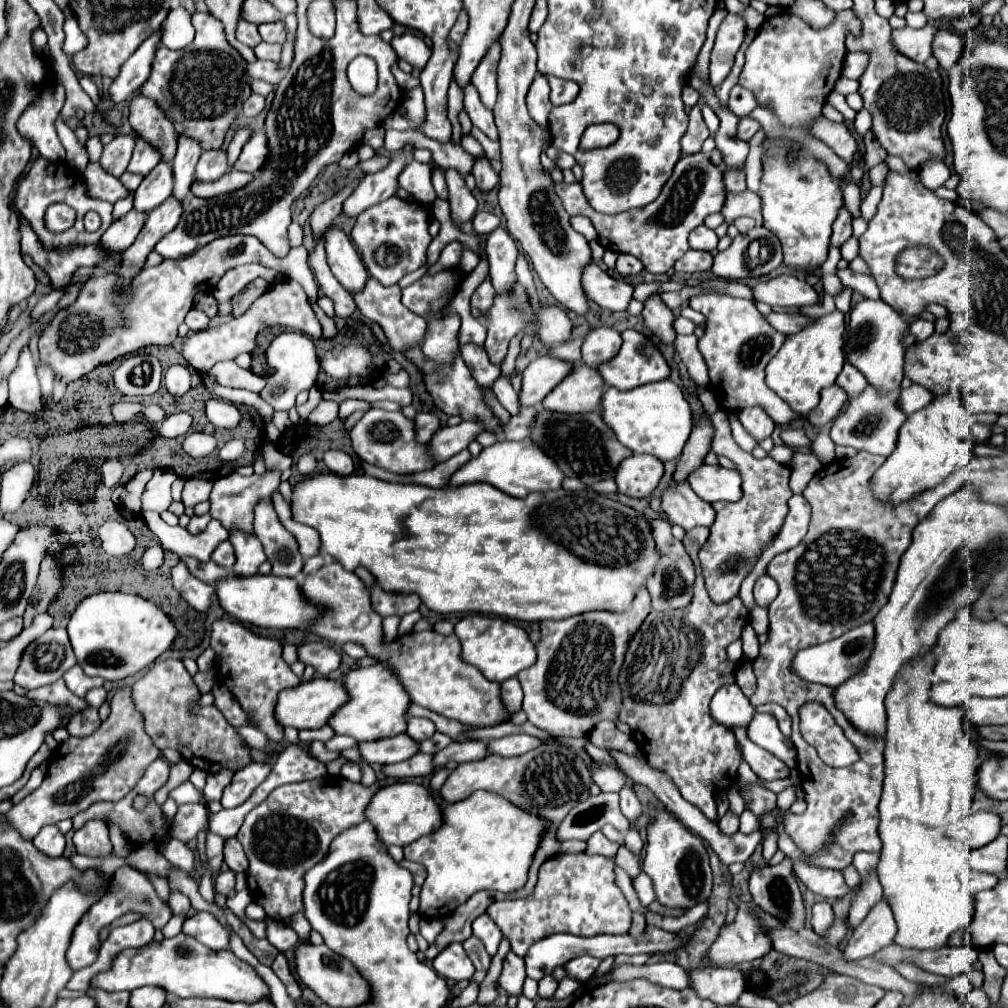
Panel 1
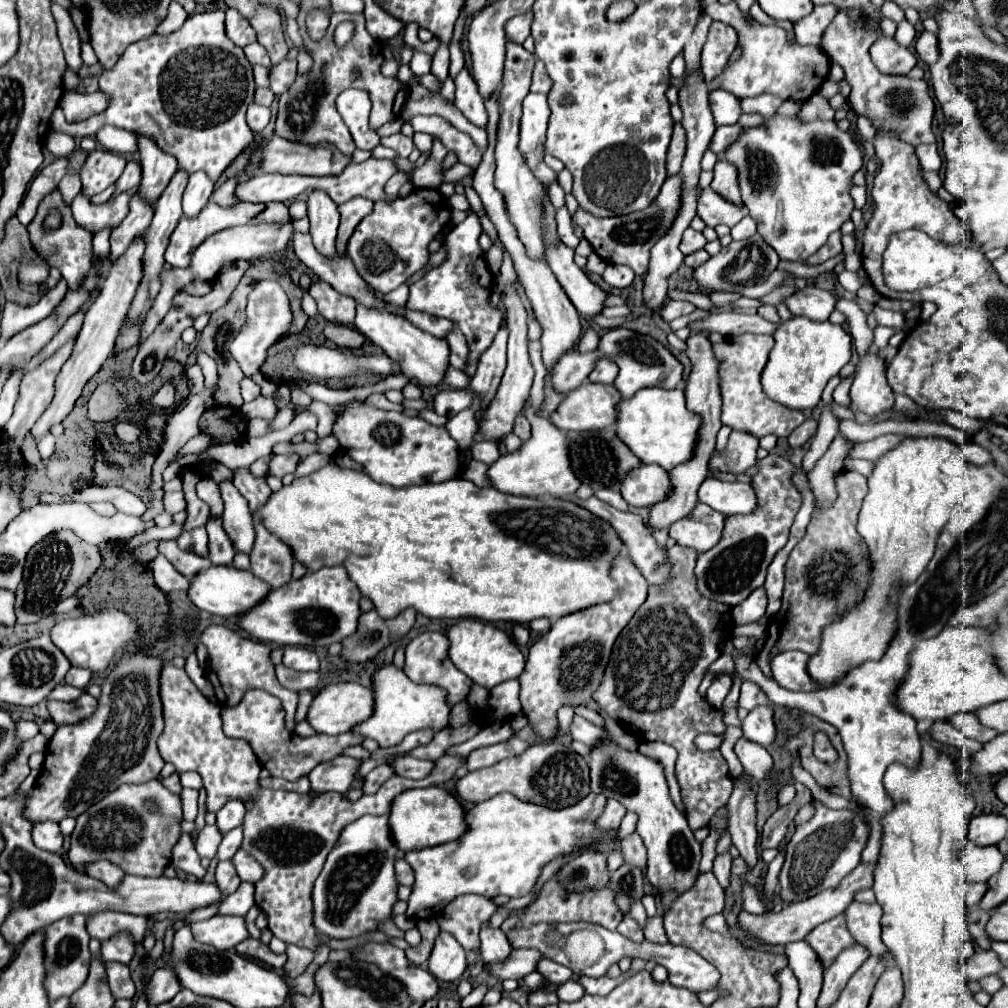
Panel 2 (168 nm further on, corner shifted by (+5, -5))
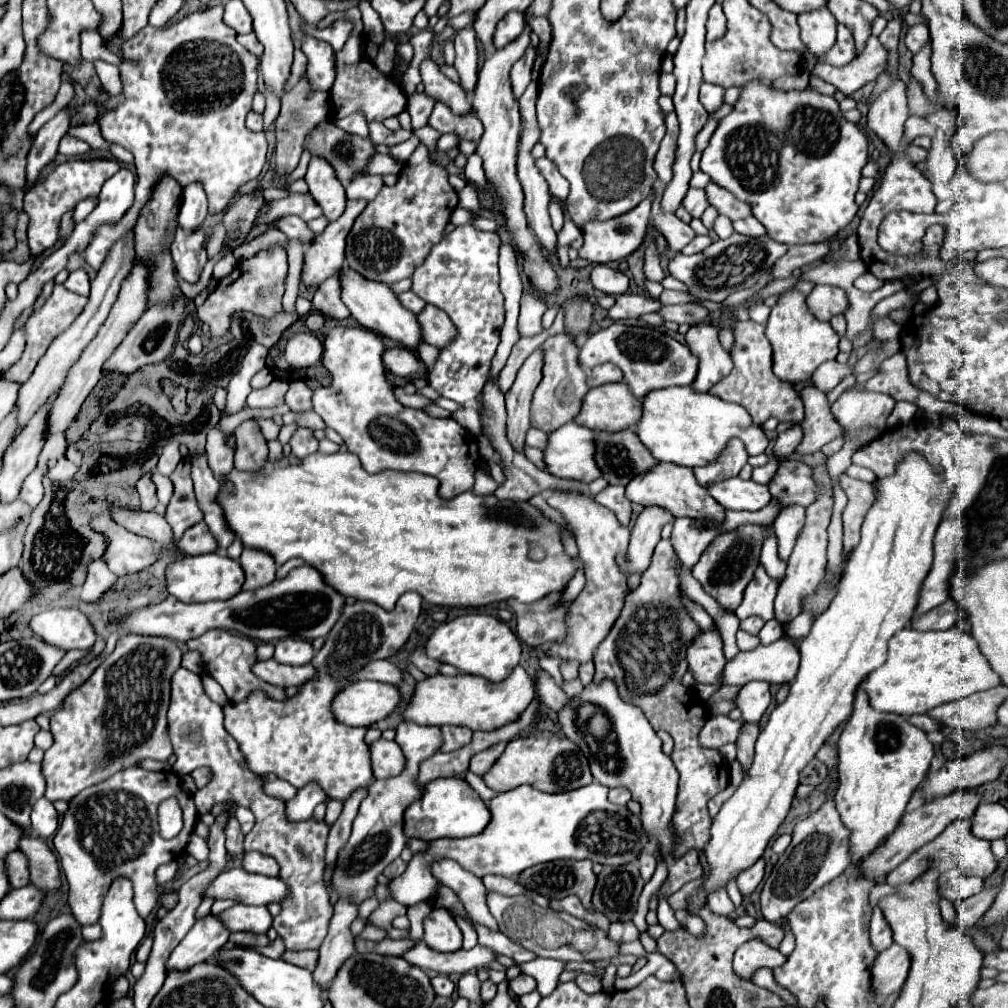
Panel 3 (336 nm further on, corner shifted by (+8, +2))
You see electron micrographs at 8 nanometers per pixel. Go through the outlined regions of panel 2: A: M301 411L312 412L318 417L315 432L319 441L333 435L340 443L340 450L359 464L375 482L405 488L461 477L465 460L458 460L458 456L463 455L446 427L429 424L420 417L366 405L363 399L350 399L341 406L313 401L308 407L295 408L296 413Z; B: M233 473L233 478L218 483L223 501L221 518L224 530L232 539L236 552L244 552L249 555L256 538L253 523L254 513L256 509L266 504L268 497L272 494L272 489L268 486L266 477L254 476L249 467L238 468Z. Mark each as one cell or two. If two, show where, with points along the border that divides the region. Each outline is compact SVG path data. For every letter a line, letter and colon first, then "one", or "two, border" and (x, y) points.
A: two, border (341, 405), (341, 410), (332, 424), (332, 434)
B: two, border (231, 478), (234, 487), (247, 501), (248, 508), (253, 514)

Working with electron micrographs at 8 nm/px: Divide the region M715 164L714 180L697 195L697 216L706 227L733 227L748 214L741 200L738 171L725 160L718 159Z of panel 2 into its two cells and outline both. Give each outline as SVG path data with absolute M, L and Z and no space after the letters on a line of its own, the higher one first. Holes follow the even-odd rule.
M718 159L715 164L713 169L714 180L709 187L725 200L729 200L730 203L744 207L738 185L738 171L734 165L721 159Z
M710 187L701 189L701 193L697 195L697 216L703 220L706 227L715 228L718 225L733 227L747 214L745 207L730 203Z

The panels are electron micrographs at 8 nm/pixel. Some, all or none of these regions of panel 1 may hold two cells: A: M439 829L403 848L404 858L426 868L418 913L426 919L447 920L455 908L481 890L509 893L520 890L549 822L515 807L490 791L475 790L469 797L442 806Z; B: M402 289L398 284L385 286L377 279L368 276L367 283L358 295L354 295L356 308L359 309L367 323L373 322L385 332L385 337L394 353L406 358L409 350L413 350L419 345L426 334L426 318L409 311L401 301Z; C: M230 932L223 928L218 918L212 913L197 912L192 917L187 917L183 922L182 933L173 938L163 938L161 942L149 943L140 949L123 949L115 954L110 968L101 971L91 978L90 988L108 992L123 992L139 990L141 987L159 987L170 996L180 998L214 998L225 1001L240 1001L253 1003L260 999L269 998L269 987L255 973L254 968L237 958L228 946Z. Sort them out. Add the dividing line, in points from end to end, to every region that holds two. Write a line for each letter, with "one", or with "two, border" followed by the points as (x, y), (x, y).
A: one
B: one
C: two, border (182, 933), (189, 934), (213, 950), (227, 949)

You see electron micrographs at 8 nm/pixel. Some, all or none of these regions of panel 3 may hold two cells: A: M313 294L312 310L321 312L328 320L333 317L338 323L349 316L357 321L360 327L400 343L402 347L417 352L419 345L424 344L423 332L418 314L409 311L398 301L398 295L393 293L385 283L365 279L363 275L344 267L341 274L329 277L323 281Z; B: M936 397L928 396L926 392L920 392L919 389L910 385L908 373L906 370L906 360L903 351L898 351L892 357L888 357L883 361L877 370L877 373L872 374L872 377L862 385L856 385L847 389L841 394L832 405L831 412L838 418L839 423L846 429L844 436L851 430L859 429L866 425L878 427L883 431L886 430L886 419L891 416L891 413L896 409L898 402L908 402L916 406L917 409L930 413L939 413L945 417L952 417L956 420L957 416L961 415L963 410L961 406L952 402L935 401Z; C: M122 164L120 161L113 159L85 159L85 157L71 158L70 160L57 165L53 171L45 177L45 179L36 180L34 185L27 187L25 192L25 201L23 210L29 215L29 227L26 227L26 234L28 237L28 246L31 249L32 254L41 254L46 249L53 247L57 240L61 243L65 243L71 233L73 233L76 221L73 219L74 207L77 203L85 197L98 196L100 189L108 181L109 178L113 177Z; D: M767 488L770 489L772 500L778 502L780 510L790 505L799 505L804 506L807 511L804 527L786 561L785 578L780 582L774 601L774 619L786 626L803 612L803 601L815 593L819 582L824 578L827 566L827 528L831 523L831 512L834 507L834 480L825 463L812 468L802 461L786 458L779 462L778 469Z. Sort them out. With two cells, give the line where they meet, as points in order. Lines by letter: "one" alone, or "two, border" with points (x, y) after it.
A: two, border (338, 275), (340, 298), (350, 315)
B: two, border (860, 385), (869, 390), (889, 394), (897, 402)
C: two, border (73, 209), (67, 210), (61, 216), (57, 229), (58, 239)
D: two, border (812, 468), (811, 479), (815, 485), (815, 497), (805, 507)

